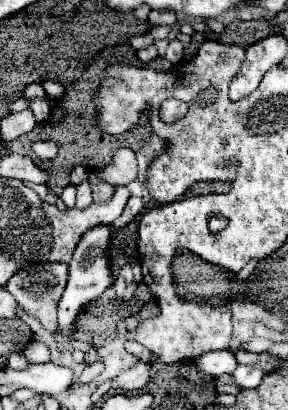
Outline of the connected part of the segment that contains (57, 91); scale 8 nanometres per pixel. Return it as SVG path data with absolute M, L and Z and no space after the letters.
M43 82L43 88L51 96L51 100L55 100L55 102L65 98L65 88L59 82Z

